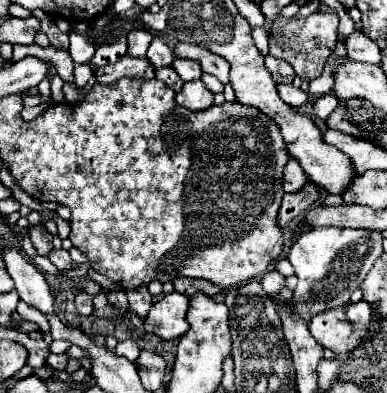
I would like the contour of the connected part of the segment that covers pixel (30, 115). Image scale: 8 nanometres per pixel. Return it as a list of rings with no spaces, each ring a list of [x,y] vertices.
[[[51,101],[47,104],[39,104],[38,106],[34,106],[34,108],[24,108],[24,112],[22,112],[22,116],[24,116],[24,120],[34,120],[36,116],[40,116],[44,110],[47,110],[49,107],[57,105],[55,101]]]

